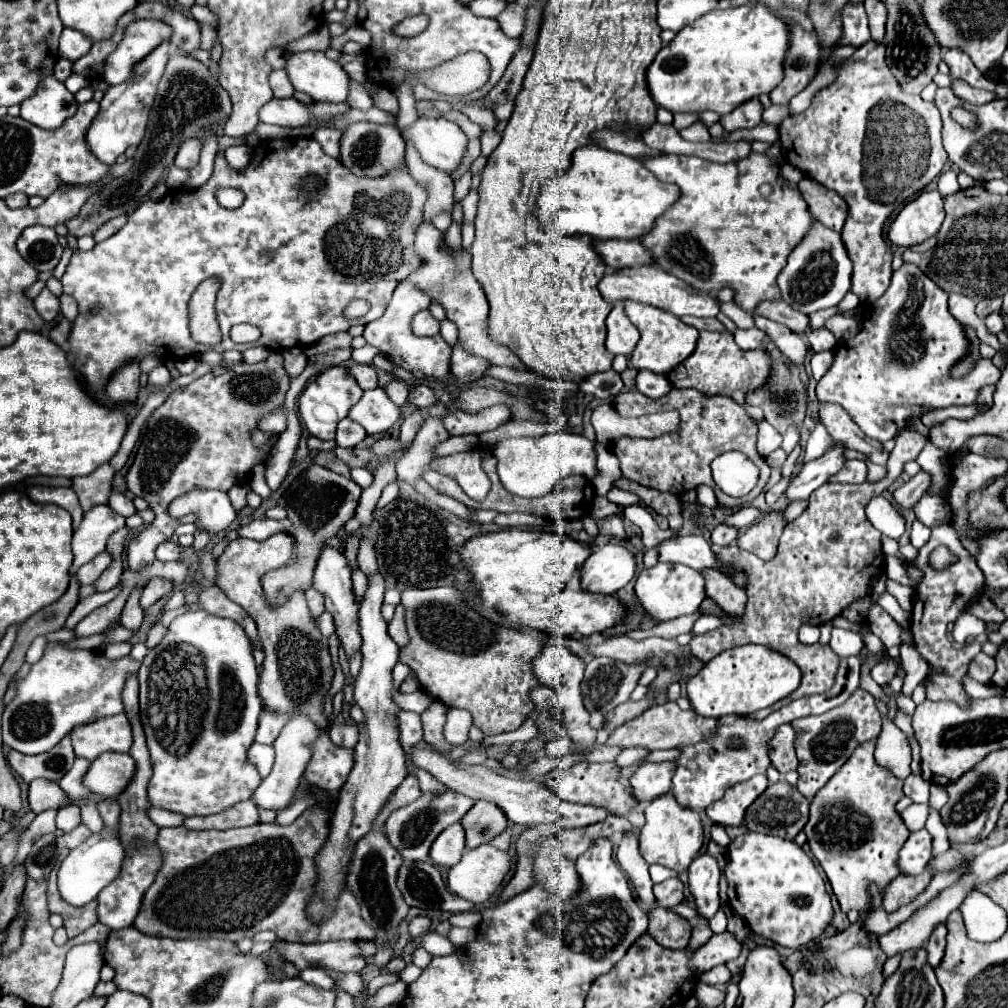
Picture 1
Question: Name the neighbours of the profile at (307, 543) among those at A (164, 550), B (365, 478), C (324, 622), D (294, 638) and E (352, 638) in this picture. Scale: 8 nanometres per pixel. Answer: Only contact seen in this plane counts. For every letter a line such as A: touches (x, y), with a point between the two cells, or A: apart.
A: apart
B: touches (355, 482)
C: apart
D: touches (275, 569)
E: touches (316, 564)

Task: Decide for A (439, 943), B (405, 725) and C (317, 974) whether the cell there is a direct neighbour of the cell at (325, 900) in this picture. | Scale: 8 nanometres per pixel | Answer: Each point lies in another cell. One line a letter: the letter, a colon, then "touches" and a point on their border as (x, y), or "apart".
A: apart
B: touches (399, 732)
C: apart

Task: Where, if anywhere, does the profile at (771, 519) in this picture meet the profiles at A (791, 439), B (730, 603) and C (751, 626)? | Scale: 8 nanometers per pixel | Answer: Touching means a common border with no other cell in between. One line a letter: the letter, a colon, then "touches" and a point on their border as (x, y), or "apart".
A: apart
B: apart
C: touches (755, 553)

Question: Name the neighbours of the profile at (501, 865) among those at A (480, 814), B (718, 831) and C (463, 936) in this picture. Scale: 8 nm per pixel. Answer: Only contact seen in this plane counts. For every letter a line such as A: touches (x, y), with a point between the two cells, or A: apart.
A: touches (478, 846)
B: apart
C: apart

